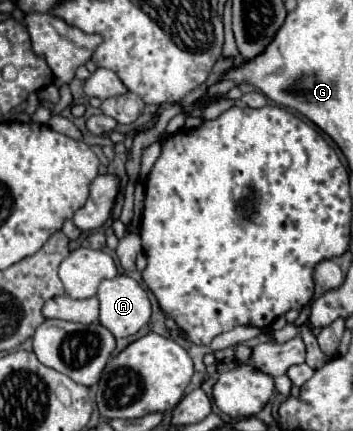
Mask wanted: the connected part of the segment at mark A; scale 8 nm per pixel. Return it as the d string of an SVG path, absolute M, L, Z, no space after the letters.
M117 275L113 279L105 279L99 285L97 299L99 299L99 323L105 329L109 329L115 339L135 335L143 325L147 325L151 317L151 303L145 289L129 275Z

